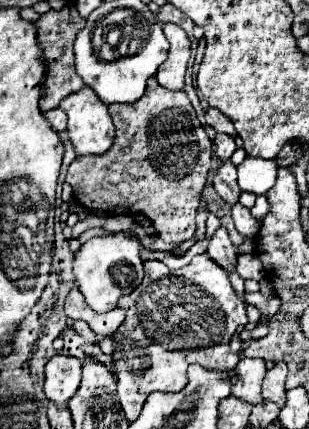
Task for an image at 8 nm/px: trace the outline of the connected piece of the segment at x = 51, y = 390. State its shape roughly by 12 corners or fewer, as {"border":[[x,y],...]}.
{"border":[[56,354],[44,374],[46,398],[64,406],[80,386],[82,362]]}

